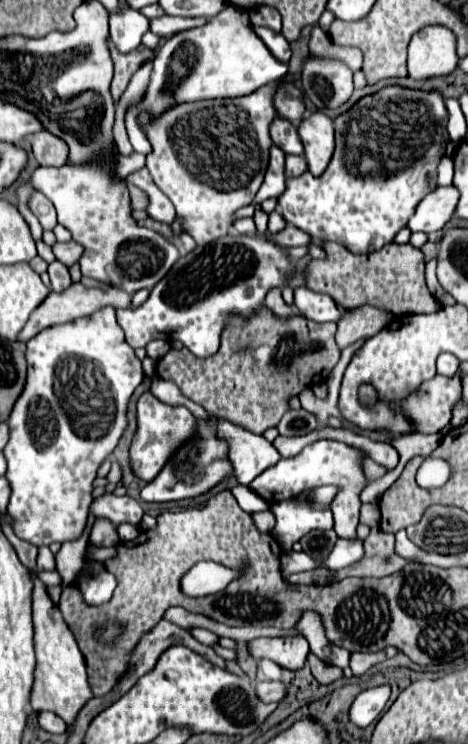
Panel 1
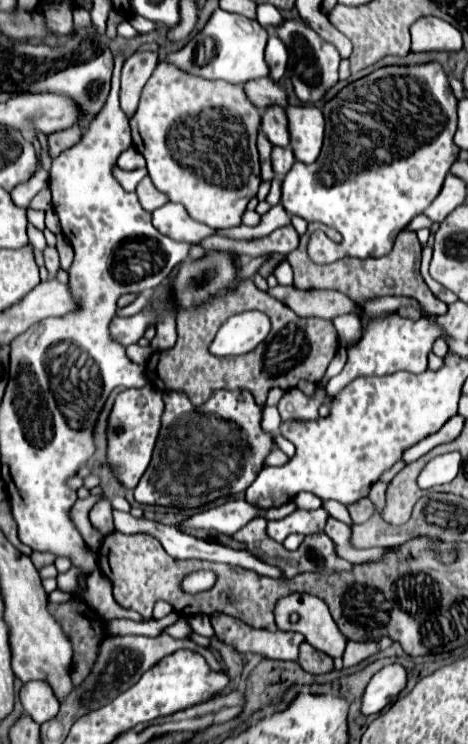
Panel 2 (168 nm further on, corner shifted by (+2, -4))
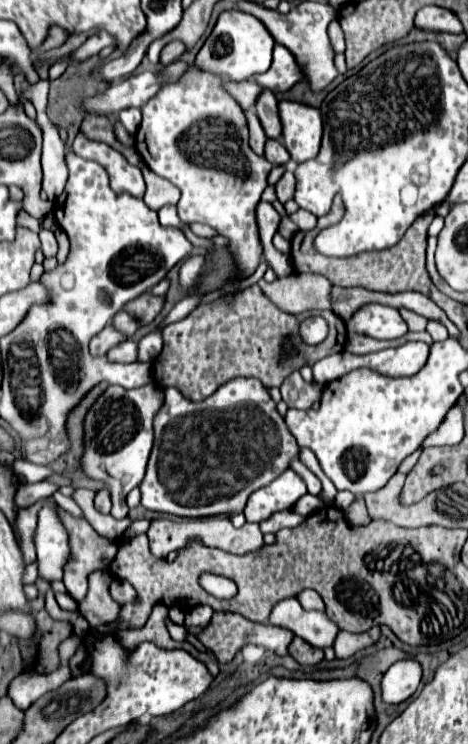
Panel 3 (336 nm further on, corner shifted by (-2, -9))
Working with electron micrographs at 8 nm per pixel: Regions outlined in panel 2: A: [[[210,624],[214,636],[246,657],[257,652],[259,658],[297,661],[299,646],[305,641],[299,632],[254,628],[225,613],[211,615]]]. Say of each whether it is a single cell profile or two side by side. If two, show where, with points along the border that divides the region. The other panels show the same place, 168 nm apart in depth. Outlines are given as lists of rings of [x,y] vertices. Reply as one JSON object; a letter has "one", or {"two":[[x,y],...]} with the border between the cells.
{"A":"one"}

